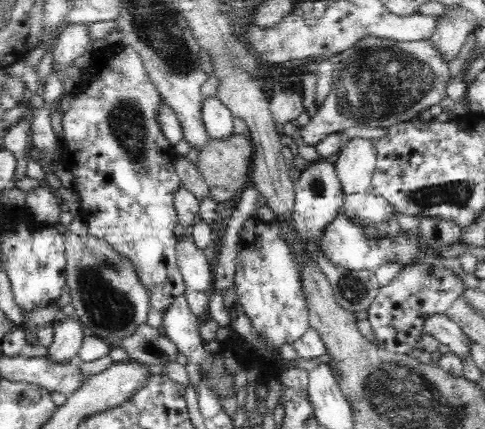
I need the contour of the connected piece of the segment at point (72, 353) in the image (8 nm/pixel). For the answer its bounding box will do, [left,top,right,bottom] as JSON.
[47,316,87,364]

